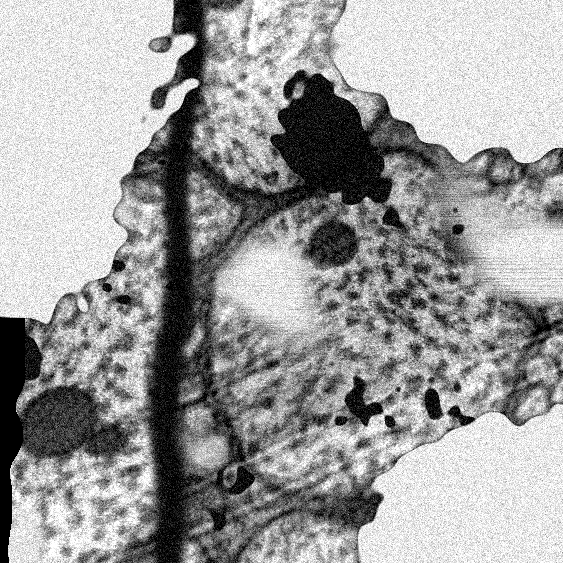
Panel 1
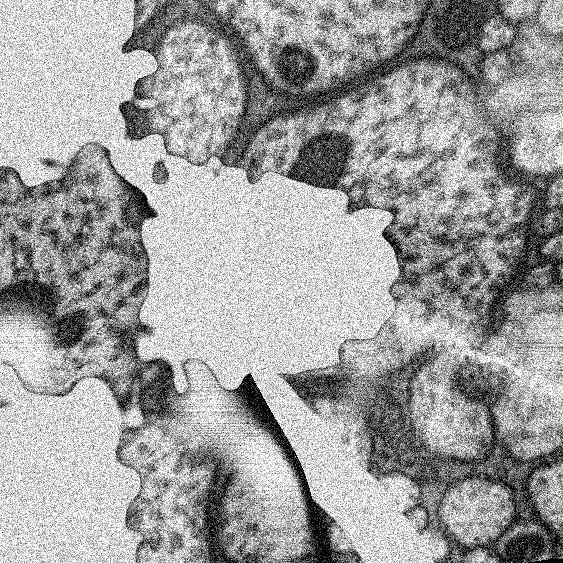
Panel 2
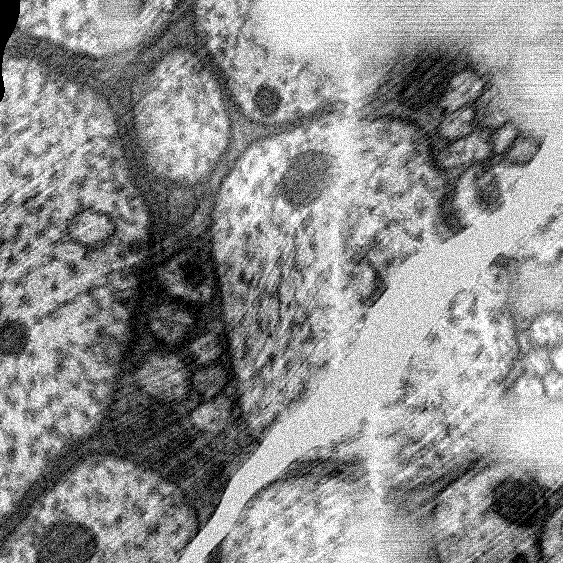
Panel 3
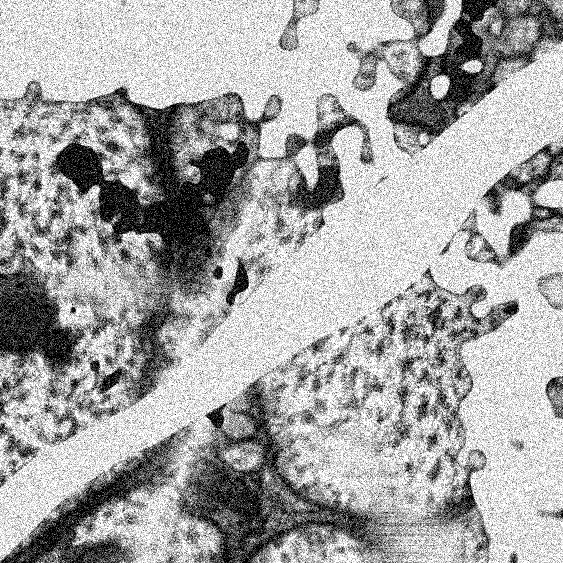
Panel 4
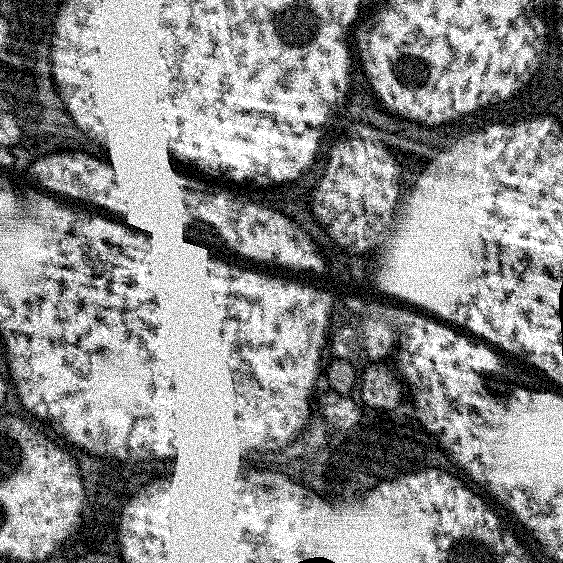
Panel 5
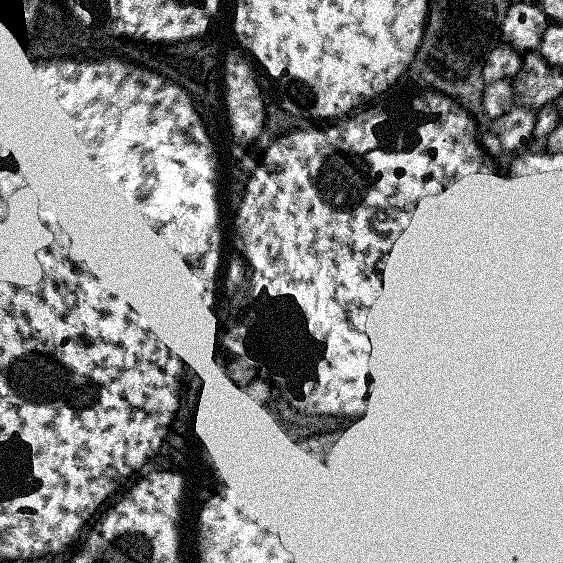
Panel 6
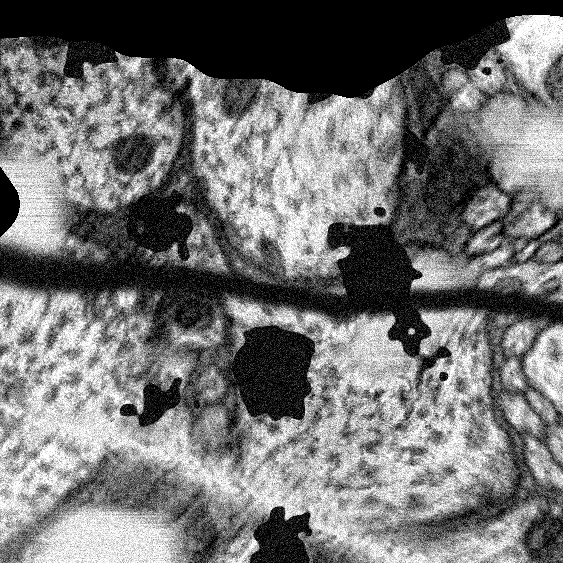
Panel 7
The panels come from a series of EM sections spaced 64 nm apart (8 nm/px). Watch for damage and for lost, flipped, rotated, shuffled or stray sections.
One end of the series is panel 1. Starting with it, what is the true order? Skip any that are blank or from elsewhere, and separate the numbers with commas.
1, 4, 5, 7, 3, 2, 6

